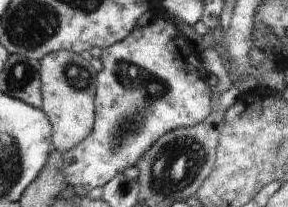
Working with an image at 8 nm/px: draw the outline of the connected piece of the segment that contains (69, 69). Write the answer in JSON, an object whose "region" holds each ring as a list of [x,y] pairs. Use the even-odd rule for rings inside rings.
{"region":[[[59,51],[40,60],[39,80],[42,92],[41,109],[52,126],[52,146],[63,155],[89,136],[94,124],[94,96],[97,70],[80,54]]]}

